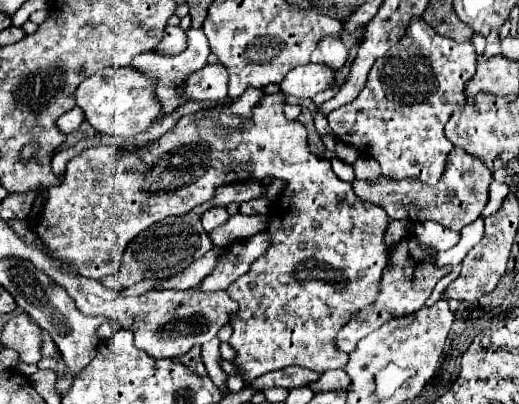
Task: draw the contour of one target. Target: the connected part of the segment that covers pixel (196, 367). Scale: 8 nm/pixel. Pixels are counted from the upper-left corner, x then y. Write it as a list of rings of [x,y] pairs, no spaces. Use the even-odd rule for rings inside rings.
[[[200,346],[192,348],[190,352],[186,352],[184,356],[178,356],[178,358],[174,358],[174,360],[176,360],[176,362],[182,362],[182,364],[186,364],[188,368],[192,368],[192,372],[200,372],[200,376],[208,374],[208,372],[206,372],[206,368],[204,368],[204,364],[202,364]]]

